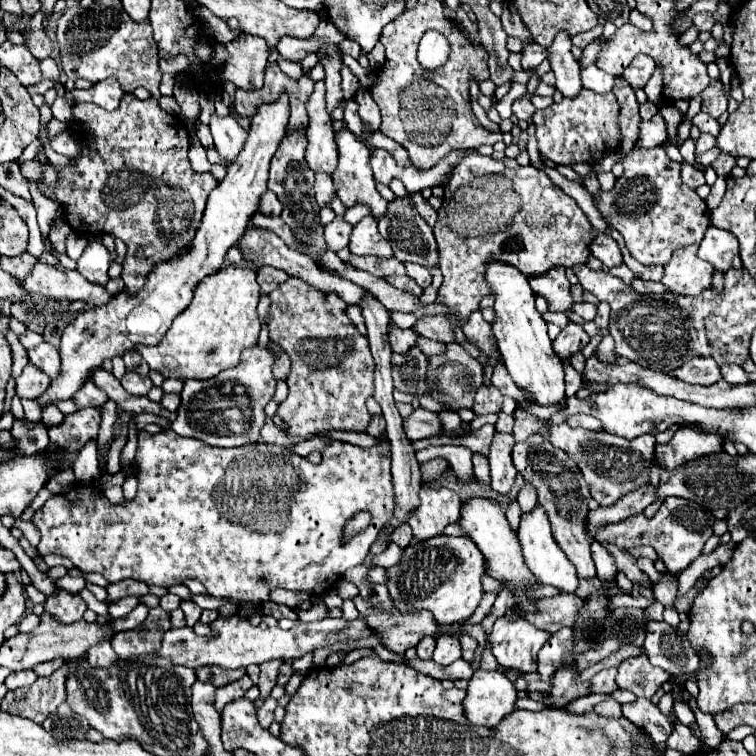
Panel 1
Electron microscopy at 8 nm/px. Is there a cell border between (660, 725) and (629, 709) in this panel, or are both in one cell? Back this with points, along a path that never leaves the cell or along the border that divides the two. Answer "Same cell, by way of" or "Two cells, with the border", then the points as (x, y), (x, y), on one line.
Same cell, by way of (648, 714)

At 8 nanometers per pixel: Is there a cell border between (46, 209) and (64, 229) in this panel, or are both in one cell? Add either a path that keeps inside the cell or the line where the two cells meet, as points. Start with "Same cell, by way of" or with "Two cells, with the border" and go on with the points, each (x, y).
Two cells, with the border (56, 220), (56, 218), (61, 215)

